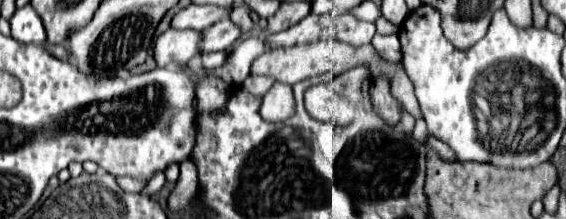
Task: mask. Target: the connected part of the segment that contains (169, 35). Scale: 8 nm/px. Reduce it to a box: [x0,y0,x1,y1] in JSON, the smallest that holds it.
[153,29,199,67]

